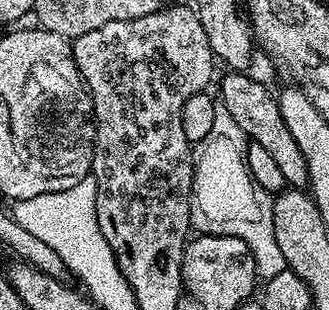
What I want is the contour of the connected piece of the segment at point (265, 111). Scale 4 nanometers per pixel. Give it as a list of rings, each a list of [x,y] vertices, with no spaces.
[[[227,72],[219,86],[218,97],[221,99],[222,109],[233,116],[233,120],[237,120],[237,128],[241,128],[251,142],[261,144],[261,148],[269,152],[269,157],[281,167],[281,176],[285,176],[288,187],[306,187],[309,181],[305,156],[301,154],[297,140],[293,140],[293,132],[289,132],[289,128],[285,126],[285,120],[281,120],[276,91],[271,91],[265,83],[258,82],[249,75],[247,72]]]

